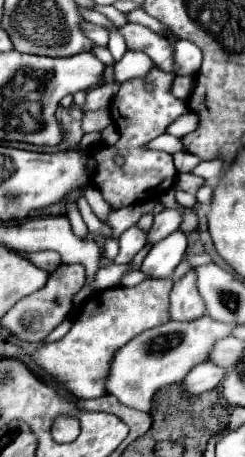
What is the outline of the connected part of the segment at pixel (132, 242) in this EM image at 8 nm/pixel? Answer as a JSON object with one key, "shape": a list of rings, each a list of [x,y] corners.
{"shape":[[[129,227],[121,237],[119,237],[119,253],[115,257],[113,263],[117,265],[127,265],[141,249],[145,247],[145,231],[141,231],[139,227]]]}

